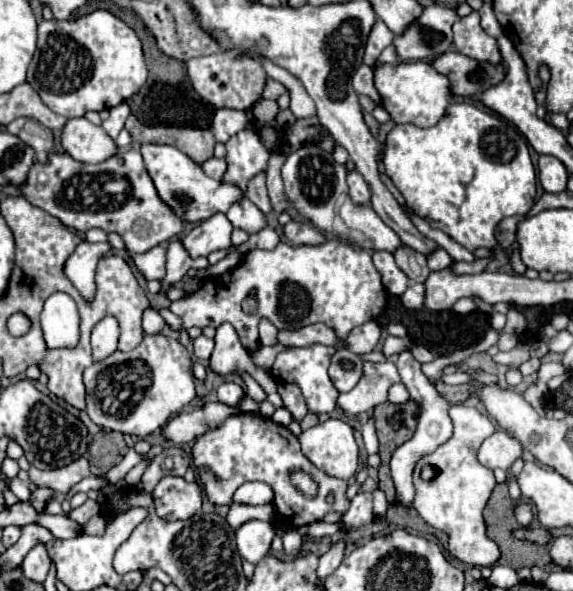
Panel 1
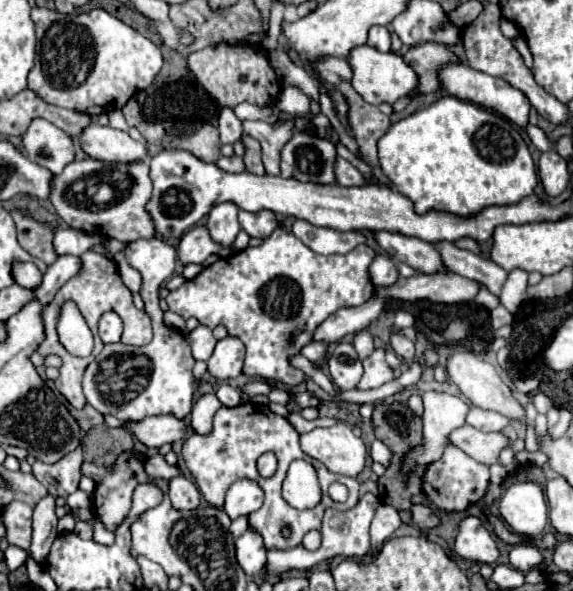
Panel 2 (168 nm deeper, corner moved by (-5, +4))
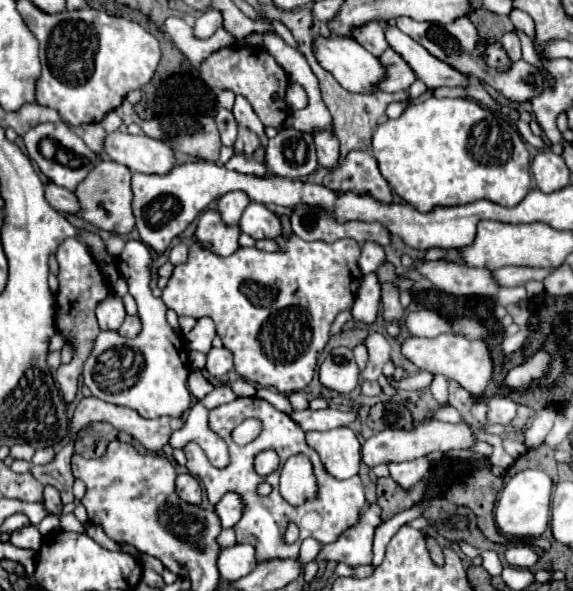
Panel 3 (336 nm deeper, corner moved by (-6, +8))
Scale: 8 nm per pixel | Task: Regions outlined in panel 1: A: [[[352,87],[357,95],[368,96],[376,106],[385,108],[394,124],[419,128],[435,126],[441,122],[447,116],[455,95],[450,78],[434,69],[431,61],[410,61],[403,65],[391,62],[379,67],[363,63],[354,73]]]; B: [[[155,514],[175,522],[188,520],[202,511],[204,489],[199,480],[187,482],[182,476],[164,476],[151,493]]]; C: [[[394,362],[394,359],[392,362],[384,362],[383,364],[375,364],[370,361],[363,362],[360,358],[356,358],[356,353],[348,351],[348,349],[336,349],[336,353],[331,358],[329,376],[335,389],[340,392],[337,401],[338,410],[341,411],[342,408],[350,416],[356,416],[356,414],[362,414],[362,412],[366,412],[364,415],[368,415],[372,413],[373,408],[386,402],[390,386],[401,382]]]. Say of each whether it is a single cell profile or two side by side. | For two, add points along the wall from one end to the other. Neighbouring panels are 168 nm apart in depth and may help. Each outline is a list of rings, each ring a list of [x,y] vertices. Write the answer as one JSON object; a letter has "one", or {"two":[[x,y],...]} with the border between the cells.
{"A":{"two":[[374,67],[373,81],[383,106]]},"B":"one","C":{"two":[[363,362],[360,380],[353,388],[340,393]]}}

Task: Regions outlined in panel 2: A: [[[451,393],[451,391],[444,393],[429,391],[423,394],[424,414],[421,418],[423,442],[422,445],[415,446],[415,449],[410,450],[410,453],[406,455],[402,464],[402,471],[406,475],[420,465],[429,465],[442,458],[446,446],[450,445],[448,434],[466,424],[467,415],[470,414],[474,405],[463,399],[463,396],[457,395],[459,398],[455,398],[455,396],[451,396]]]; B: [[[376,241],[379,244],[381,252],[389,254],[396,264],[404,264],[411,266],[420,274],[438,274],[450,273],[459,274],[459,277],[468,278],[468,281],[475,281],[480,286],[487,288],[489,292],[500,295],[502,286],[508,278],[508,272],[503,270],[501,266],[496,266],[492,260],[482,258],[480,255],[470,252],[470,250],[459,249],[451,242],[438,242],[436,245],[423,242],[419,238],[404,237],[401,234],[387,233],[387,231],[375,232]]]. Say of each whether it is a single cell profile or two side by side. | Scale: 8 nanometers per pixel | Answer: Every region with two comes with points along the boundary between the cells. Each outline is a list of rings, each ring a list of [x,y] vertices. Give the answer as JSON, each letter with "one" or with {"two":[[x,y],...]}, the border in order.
{"A":"one","B":{"two":[[435,245],[434,247],[440,254],[442,261],[450,271]]}}

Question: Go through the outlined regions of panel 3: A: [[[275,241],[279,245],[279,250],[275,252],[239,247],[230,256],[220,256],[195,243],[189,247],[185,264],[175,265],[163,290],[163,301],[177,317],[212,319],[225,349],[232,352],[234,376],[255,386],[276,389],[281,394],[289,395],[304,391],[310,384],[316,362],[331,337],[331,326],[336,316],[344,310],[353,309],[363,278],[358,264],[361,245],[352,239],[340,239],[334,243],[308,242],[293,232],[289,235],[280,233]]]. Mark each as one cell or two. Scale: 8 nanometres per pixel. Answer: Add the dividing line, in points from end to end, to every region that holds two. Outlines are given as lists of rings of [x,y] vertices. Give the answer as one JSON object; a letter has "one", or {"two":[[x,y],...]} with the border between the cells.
{"A":"one"}

